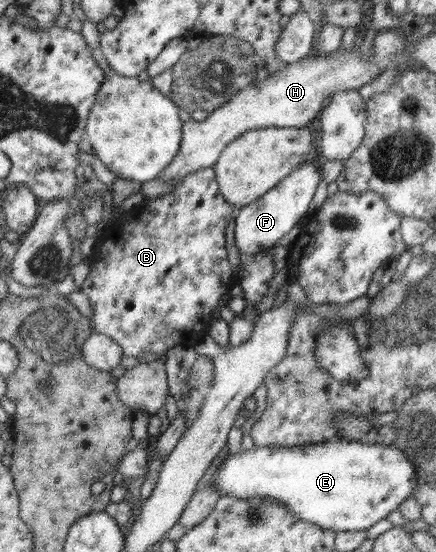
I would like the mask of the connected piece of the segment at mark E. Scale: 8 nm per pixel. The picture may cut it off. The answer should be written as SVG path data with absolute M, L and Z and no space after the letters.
M334 438L324 443L282 448L246 444L241 454L228 454L214 480L219 496L262 497L282 503L298 520L338 531L367 531L411 496L417 474L394 445L378 446Z

